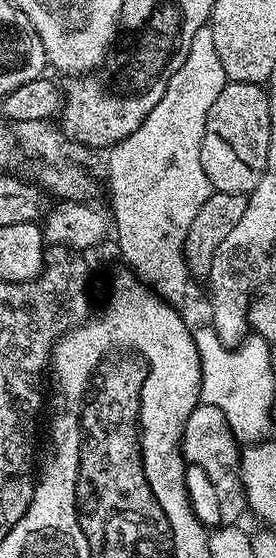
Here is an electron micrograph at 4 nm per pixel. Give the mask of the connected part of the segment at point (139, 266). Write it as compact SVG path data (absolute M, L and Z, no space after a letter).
M210 26L197 29L197 34L193 36L193 45L189 45L189 57L185 57L185 65L181 65L181 69L177 69L177 73L169 77L169 85L165 85L165 94L161 96L161 101L153 105L153 113L145 117L143 124L133 134L106 152L107 187L111 190L109 215L113 220L113 231L117 233L118 254L122 262L127 262L128 264L124 264L155 294L172 305L179 305L187 295L189 268L183 260L183 246L189 233L189 225L193 225L197 209L201 209L201 205L209 201L213 192L209 177L205 177L205 169L201 169L201 141L205 121L209 117L209 109L213 109L213 101L217 101L221 89L228 82L225 69L221 69L221 57L217 57L217 49L213 49Z

